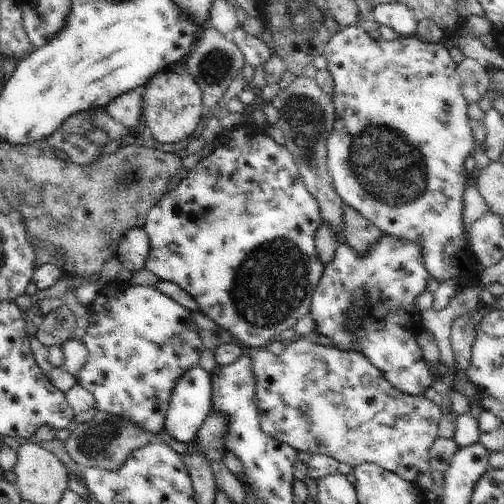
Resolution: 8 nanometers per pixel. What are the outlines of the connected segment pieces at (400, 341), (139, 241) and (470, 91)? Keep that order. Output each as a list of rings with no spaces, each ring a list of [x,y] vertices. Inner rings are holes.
[[[388,234],[372,244],[372,248],[362,256],[342,241],[316,286],[309,313],[316,325],[314,331],[332,338],[335,348],[339,350],[362,352],[392,386],[408,395],[424,395],[435,380],[416,340],[417,332],[423,328],[416,310],[416,298],[426,290],[428,278],[431,277],[422,264],[420,254],[420,244],[392,238]]]
[[[132,227],[132,230],[120,238],[116,257],[123,268],[132,270],[135,274],[144,269],[144,262],[146,262],[149,251],[149,238],[144,227]]]
[[[466,57],[457,64],[456,73],[460,78],[461,90],[469,104],[480,101],[492,88],[489,72],[483,62]]]

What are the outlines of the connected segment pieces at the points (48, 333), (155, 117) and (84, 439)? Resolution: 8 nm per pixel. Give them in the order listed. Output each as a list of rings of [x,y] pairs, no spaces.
[[[64,304],[44,317],[34,337],[46,347],[58,347],[73,338],[76,327],[74,313]]]
[[[180,66],[178,70],[166,69],[153,76],[144,86],[143,127],[148,128],[159,143],[173,145],[179,143],[198,128],[201,116],[204,114],[202,91],[196,81]]]
[[[99,411],[90,422],[79,424],[68,436],[64,448],[67,454],[82,468],[100,468],[108,471],[118,471],[134,450],[143,448],[151,443],[148,432],[140,430],[126,415],[116,415]]]

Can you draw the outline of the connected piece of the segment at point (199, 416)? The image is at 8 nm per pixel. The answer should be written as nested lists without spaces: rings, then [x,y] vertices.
[[[196,364],[194,368],[190,368],[180,376],[176,388],[172,390],[164,426],[166,434],[178,442],[193,443],[204,420],[210,415],[210,410],[212,410],[211,375]]]

